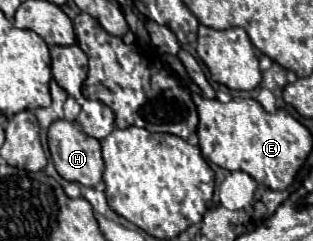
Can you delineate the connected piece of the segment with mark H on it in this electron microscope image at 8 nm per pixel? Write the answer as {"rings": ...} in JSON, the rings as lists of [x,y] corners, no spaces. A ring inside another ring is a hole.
{"rings":[[[66,119],[54,121],[54,125],[48,131],[48,147],[50,147],[50,155],[52,155],[56,171],[66,181],[76,181],[76,183],[80,183],[84,187],[96,187],[102,181],[104,161],[102,161],[100,141],[86,135],[78,123],[66,121]]]}

